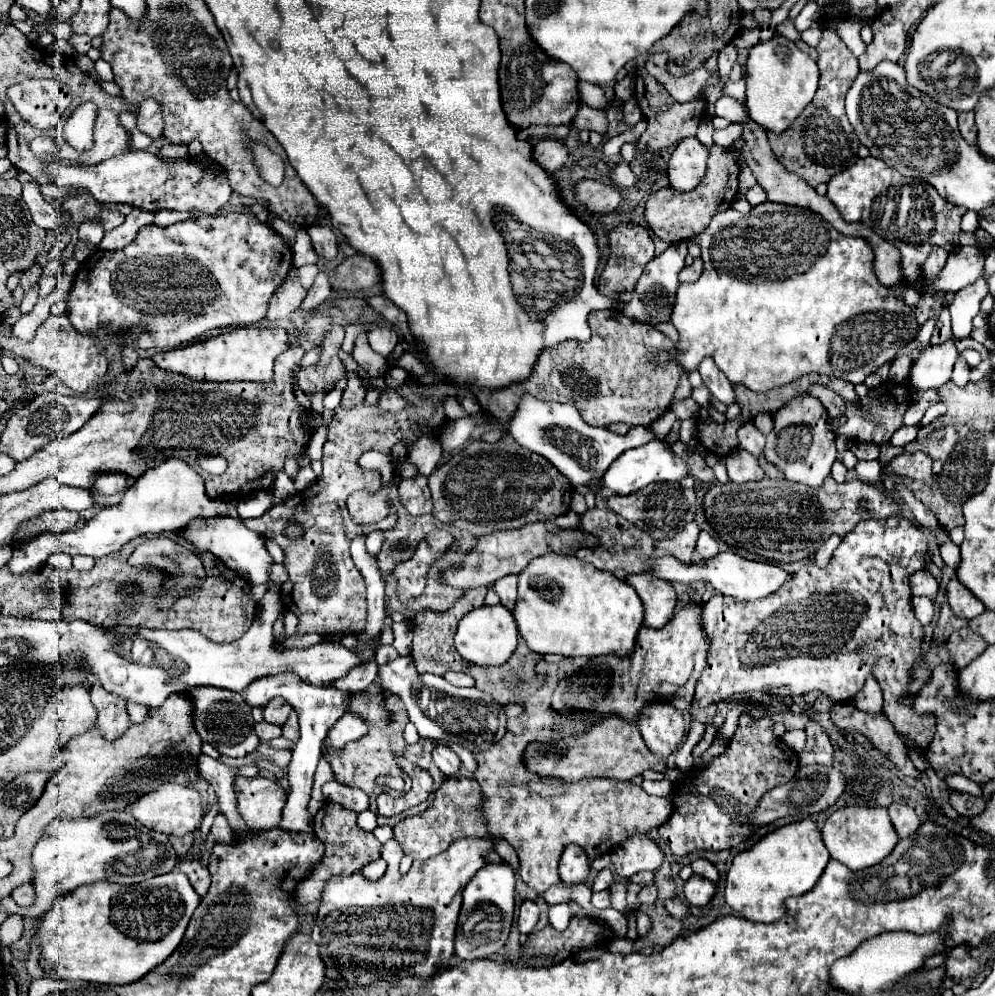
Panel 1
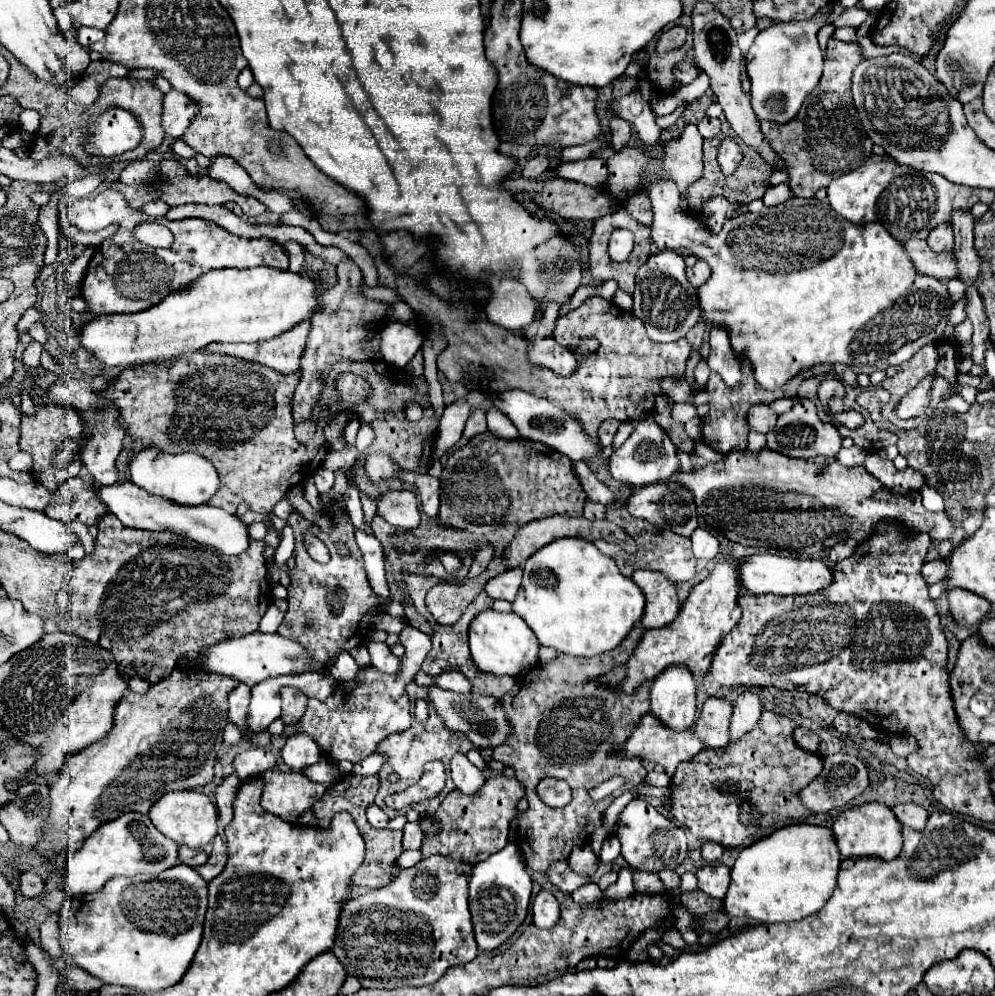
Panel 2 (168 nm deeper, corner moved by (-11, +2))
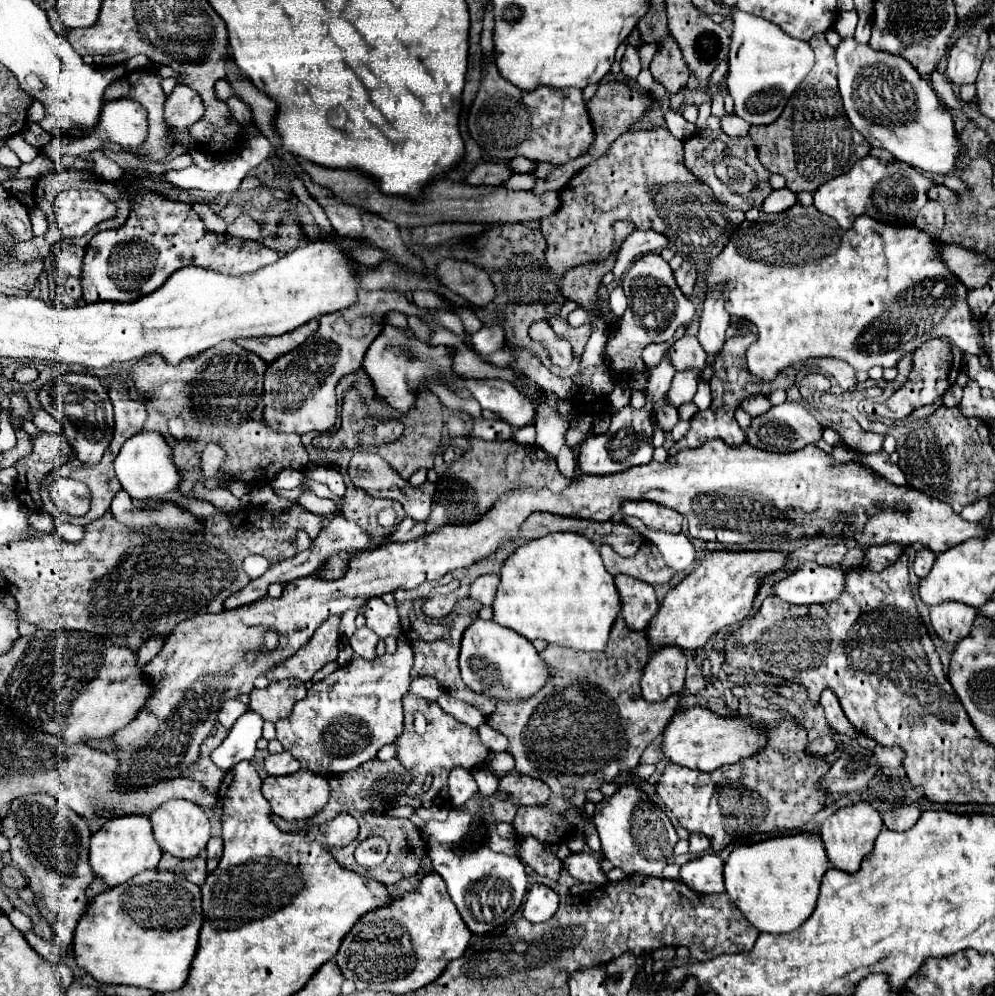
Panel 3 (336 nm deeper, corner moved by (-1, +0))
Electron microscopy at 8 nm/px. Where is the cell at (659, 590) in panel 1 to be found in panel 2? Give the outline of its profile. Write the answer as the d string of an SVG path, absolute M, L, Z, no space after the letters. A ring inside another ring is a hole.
M634 571L632 581L642 589L646 597L644 615L640 619L646 629L662 627L674 621L680 603L672 581L666 581L666 577L654 571Z

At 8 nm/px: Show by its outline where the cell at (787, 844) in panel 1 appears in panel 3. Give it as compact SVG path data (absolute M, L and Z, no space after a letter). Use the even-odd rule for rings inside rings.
M796 833L796 835L766 839L754 845L740 845L734 847L734 851L728 855L728 861L724 865L726 893L730 901L742 911L742 915L758 931L790 933L796 927L800 927L800 923L804 923L804 919L808 919L808 915L814 911L820 879L826 873L826 869L828 869L828 857L822 839L816 833Z

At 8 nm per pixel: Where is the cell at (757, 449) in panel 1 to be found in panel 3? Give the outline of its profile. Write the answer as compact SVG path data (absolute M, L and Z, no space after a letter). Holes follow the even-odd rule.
M754 395L754 397L748 397L742 401L742 409L750 415L750 417L756 417L756 415L762 415L770 409L770 401L766 395Z

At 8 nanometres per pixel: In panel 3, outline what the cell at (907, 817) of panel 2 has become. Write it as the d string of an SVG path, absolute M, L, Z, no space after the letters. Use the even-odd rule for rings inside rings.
M902 805L898 809L882 813L884 825L890 831L906 831L906 829L910 829L918 821L918 817L920 817L920 809L914 807L914 805Z

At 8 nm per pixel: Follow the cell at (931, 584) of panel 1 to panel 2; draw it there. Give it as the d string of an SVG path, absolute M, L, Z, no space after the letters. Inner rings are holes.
M942 559L928 561L928 563L924 563L924 567L922 567L922 575L924 575L924 579L928 581L928 585L934 585L934 583L942 581L942 577L946 577L946 571L948 571L948 567L946 567L946 563L944 563Z

